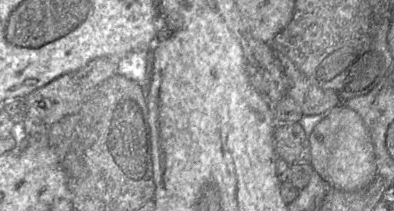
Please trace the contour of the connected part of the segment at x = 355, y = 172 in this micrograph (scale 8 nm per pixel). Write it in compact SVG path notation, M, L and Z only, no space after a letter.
M343 103L324 113L324 118L308 135L309 163L332 188L355 192L368 187L376 175L374 146L361 117Z

